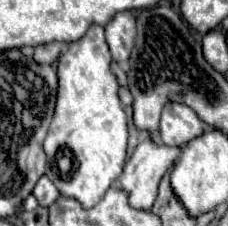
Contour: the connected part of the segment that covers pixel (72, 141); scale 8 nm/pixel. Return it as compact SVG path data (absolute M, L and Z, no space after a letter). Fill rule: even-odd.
M90 25L86 35L68 43L68 49L58 59L58 95L54 119L44 139L44 151L48 157L46 175L54 181L62 195L78 199L86 209L96 205L108 187L116 183L124 169L126 145L128 145L128 121L118 97L118 79L110 71L112 55L104 39L102 25ZM58 147L70 147L78 165L68 181L60 179L52 171L52 161Z

